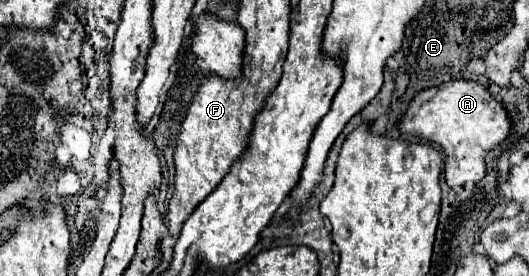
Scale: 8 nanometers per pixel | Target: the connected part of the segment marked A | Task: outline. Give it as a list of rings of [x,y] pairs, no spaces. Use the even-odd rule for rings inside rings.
[[[447,81],[415,93],[397,127],[401,133],[437,143],[443,151],[445,183],[457,187],[477,183],[485,177],[485,155],[505,141],[511,123],[505,107],[483,85],[473,81]]]

